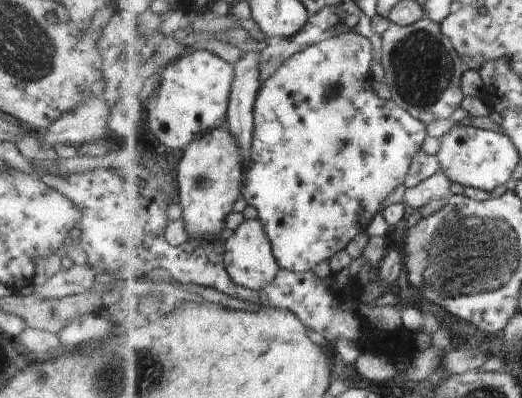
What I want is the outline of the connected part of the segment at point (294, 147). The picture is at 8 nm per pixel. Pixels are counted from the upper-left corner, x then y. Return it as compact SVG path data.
M355 31L341 33L327 41L309 47L301 53L289 59L275 75L271 75L269 81L262 83L259 91L257 103L255 103L255 121L257 129L255 131L255 141L253 145L253 155L245 167L246 185L243 197L247 199L249 205L257 209L261 221L266 226L266 231L270 234L271 243L274 245L275 255L278 257L279 265L282 269L291 271L301 271L307 273L313 271L317 265L323 261L330 261L337 253L349 247L351 241L355 241L361 233L367 233L369 225L378 213L384 211L383 205L389 199L389 195L400 185L406 183L407 176L410 175L411 166L414 164L415 156L423 149L423 143L429 133L427 124L419 121L414 114L399 106L394 100L383 99L373 88L373 43L365 35Z

